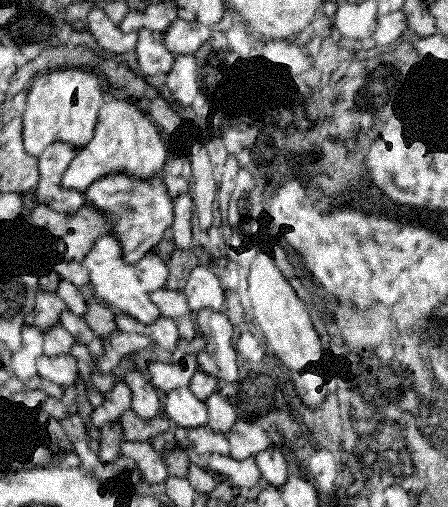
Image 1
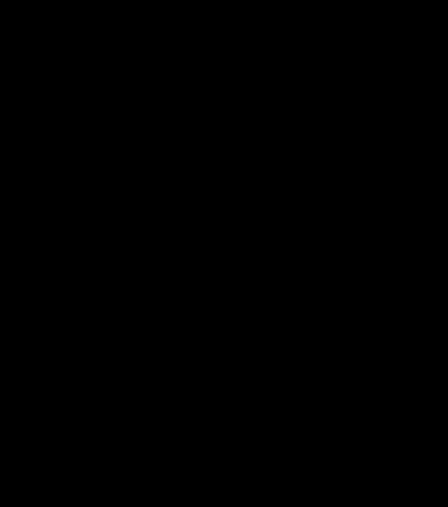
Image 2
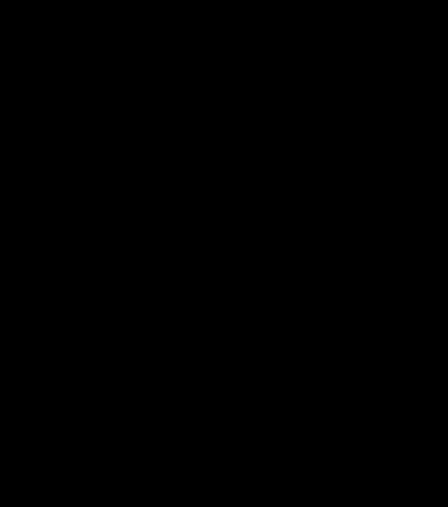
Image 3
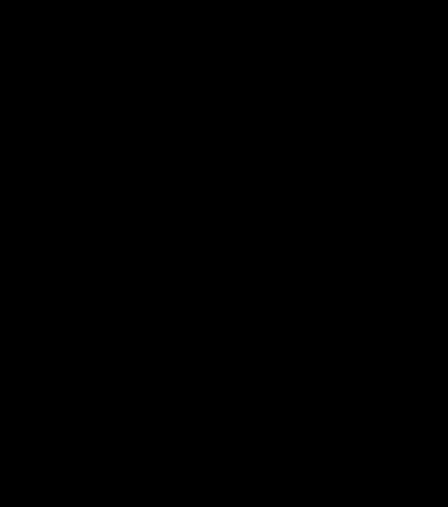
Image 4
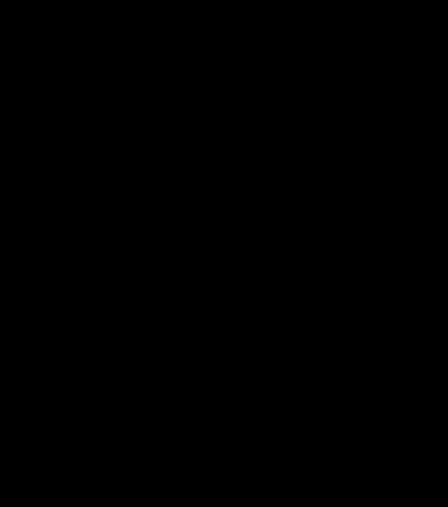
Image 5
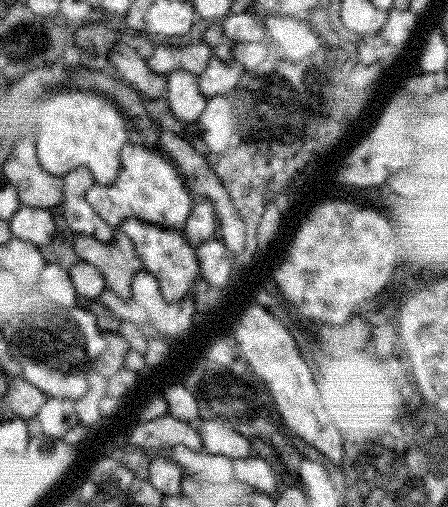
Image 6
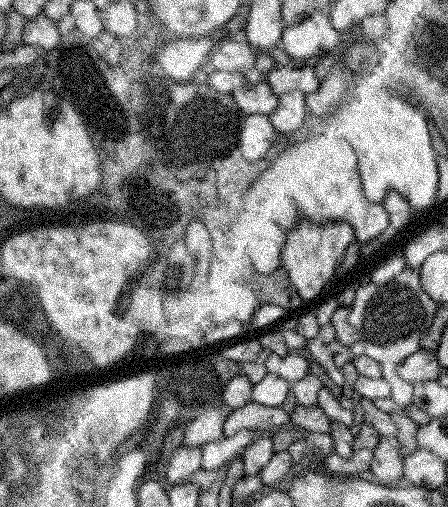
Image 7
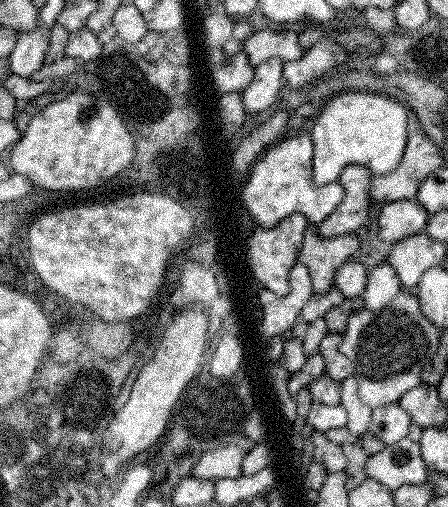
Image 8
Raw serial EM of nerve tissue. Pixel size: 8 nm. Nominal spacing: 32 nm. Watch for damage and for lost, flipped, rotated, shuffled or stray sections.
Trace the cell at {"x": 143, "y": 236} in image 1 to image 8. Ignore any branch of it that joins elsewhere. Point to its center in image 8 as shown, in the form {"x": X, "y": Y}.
{"x": 272, "y": 253}

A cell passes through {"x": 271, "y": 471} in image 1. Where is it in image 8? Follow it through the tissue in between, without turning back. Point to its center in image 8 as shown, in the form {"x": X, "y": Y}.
{"x": 196, "y": 494}

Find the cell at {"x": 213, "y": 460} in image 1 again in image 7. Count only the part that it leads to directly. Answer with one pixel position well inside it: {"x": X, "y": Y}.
{"x": 216, "y": 455}

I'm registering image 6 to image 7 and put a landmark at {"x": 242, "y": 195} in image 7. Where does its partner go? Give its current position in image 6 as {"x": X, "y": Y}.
{"x": 227, "y": 193}

